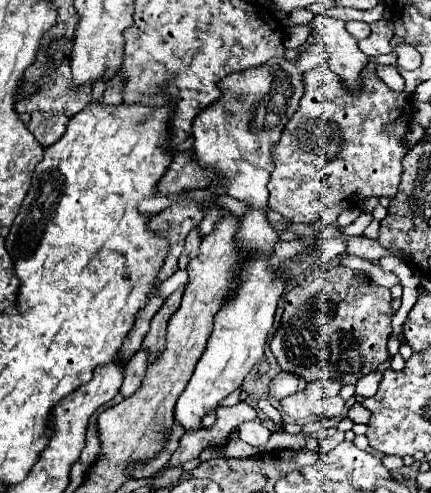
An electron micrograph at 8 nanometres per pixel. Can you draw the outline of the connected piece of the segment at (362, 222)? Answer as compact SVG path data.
M362 212L350 226L342 228L342 232L348 234L348 236L360 236L360 234L364 234L364 230L368 228L370 222L372 222L372 214L370 212Z

